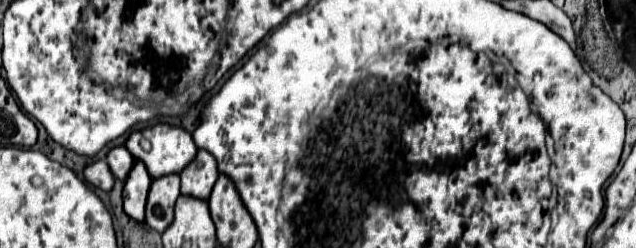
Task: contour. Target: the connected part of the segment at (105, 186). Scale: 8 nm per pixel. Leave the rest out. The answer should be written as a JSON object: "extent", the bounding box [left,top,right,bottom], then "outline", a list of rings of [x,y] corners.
{"extent":[85,161,115,191],"outline":[[[105,161],[89,163],[89,165],[85,167],[85,179],[87,179],[91,185],[103,189],[103,191],[111,191],[113,181],[115,181],[115,177],[111,175],[109,165],[107,165]]]}

